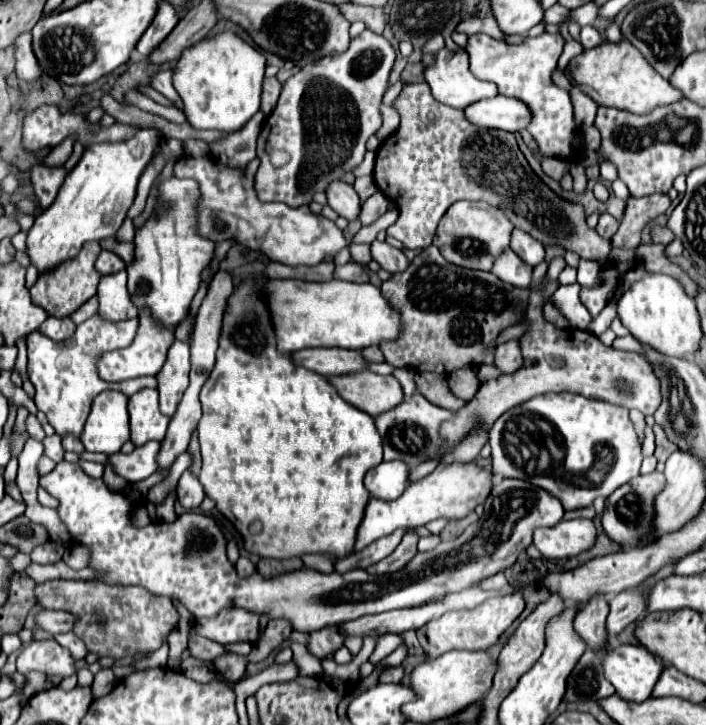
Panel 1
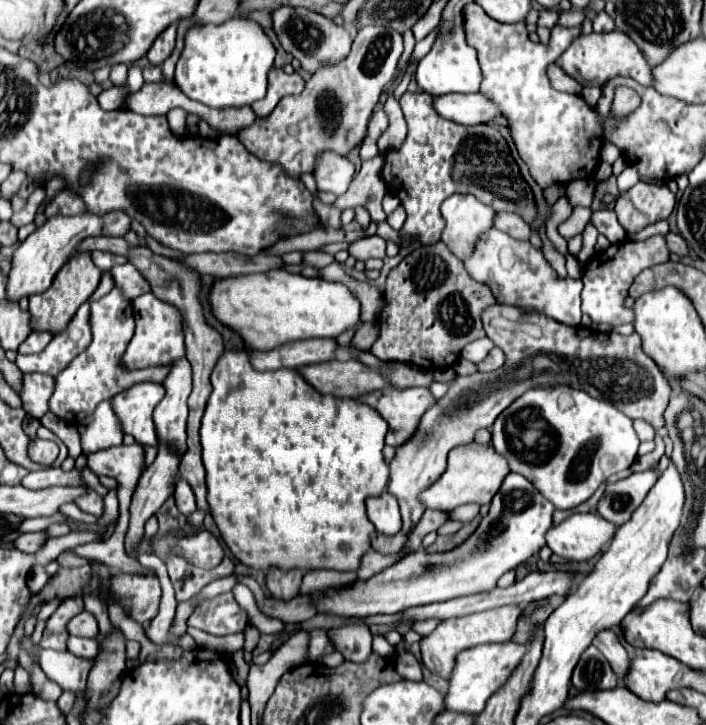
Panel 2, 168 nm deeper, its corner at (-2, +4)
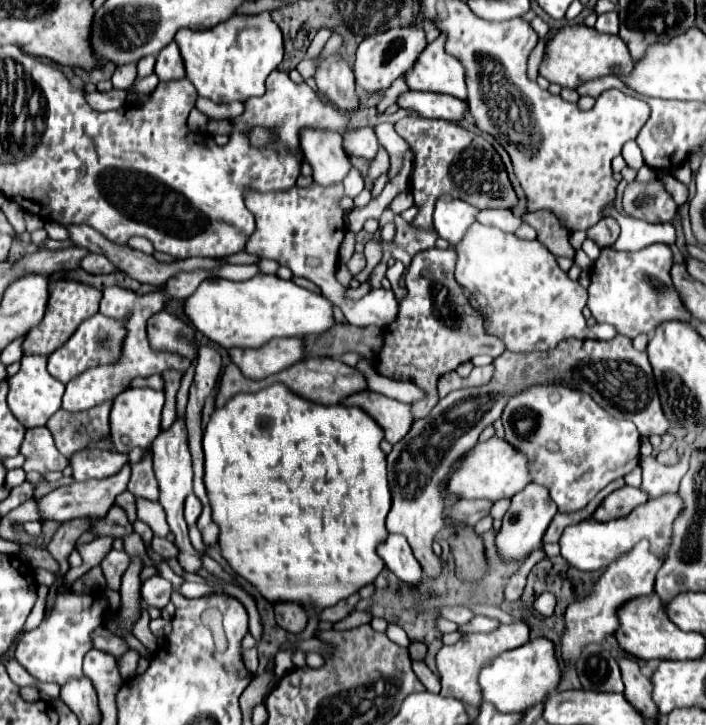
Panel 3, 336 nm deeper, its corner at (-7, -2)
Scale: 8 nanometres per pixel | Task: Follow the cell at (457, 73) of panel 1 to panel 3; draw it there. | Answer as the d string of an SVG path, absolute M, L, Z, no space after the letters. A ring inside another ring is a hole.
M439 35L419 55L415 69L407 75L407 85L413 91L445 93L457 99L467 99L465 67L463 63L445 51L447 35Z

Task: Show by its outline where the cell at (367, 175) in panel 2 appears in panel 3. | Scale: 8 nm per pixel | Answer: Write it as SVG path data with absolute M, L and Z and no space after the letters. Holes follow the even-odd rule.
M381 147L379 149L379 155L369 163L369 173L367 173L367 177L375 183L381 175L385 175L389 171L389 155L387 155L387 151Z

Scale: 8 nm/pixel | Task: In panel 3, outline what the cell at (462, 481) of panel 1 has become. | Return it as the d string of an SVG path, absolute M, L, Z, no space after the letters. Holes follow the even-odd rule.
M491 437L485 443L477 443L461 457L457 471L449 481L449 495L459 499L487 499L495 503L499 499L509 499L527 483L531 483L531 477L527 475L527 461L523 455L519 455L519 451L515 451L507 441Z

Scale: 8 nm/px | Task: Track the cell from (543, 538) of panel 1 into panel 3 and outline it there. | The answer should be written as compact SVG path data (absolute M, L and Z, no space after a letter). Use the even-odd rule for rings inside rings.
M663 495L659 499L649 499L643 507L637 507L625 519L613 519L607 523L585 519L577 525L569 525L559 539L561 555L569 565L581 571L597 571L607 567L607 563L611 563L611 559L617 559L623 551L629 551L635 543L639 543L639 539L649 539L653 551L667 553L667 543L671 543L671 525L675 521L675 515L679 515L679 507L679 495Z

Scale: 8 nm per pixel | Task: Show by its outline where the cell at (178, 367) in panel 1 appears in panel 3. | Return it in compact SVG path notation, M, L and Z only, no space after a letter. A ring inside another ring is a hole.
M177 417L175 423L161 431L151 447L153 453L153 469L155 469L155 477L159 481L159 503L163 505L165 513L167 513L167 523L171 533L175 535L175 545L179 547L179 557L177 561L181 563L181 567L189 573L195 573L197 569L201 569L201 553L193 549L191 541L189 541L189 533L187 533L187 523L183 519L183 503L185 497L189 495L189 491L193 489L193 465L191 465L191 453L189 453L189 437L187 437L187 427L185 427L185 419Z

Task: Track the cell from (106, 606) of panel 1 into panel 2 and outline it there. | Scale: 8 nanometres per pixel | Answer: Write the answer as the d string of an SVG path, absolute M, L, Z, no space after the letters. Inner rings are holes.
M116 575L112 577L112 591L124 603L128 615L138 621L150 621L158 613L162 589L156 575L136 577L136 575Z

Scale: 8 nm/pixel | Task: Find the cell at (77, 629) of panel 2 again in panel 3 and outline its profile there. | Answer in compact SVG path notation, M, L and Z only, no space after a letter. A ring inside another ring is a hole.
M97 627L93 633L91 633L91 641L93 641L93 647L95 649L101 649L101 651L107 651L115 657L121 657L129 647L119 639L115 637L107 627Z

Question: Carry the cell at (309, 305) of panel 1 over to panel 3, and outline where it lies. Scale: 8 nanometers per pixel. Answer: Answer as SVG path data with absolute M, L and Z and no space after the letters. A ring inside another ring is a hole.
M257 275L249 281L205 279L185 301L185 313L195 329L227 349L259 349L275 337L321 335L335 325L333 305L325 295L283 281L277 275Z

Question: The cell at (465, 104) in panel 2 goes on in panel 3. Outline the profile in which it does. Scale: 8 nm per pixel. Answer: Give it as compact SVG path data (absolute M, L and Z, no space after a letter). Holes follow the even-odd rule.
M407 91L397 99L397 105L403 109L409 109L411 113L423 115L427 119L443 119L457 123L463 119L467 113L469 105L467 101L455 99L451 95L441 95L441 93L417 93L417 91Z

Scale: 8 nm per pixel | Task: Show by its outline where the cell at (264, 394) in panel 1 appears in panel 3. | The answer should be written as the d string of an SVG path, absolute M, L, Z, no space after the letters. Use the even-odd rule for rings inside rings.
M275 383L257 393L239 393L231 397L223 407L217 407L205 427L203 451L205 451L205 487L211 503L212 519L219 525L219 547L221 555L233 567L237 575L253 583L267 601L295 601L305 605L305 609L325 609L349 595L357 593L367 583L381 573L385 563L375 553L375 547L387 539L385 517L391 507L391 491L387 481L387 457L379 443L385 439L385 431L359 407L345 405L319 405L309 399L295 395L283 383Z

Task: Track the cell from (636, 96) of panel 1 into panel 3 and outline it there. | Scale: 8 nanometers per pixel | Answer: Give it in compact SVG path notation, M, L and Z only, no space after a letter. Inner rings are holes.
M575 25L575 27L563 27L559 29L545 47L545 61L539 67L539 73L549 81L557 83L567 89L577 89L579 85L605 77L605 75L629 75L633 71L633 59L629 57L629 49L623 43L619 35L605 35L595 29L589 29L585 25Z

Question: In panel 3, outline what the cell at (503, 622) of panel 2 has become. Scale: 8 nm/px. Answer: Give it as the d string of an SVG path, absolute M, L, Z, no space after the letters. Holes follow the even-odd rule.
M511 623L511 625L499 625L497 629L489 631L489 633L475 633L475 635L463 635L455 645L449 647L441 647L437 653L437 671L439 671L439 679L441 679L441 695L445 697L455 697L459 701L471 703L475 707L481 705L479 699L479 683L477 683L477 675L479 675L479 667L483 667L483 663L487 663L487 659L521 647L529 641L529 627L527 623Z

